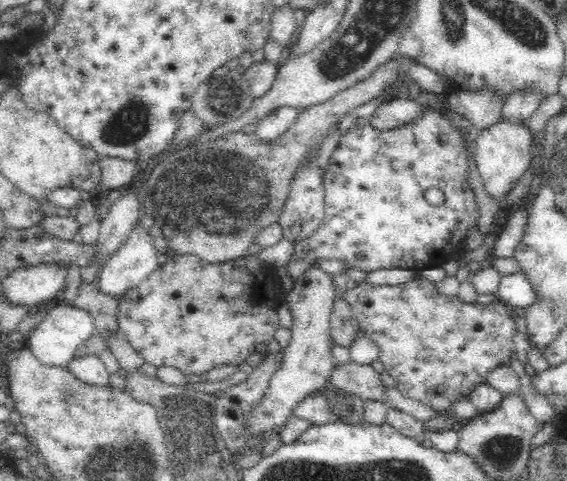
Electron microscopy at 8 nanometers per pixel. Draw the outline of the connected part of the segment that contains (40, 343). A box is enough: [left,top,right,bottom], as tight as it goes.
[23,303,95,367]

